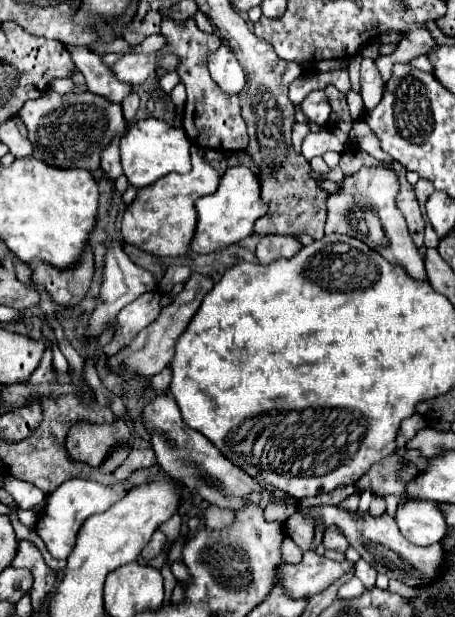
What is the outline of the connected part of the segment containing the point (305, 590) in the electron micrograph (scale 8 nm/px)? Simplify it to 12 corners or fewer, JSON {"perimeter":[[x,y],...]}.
{"perimeter":[[306,552],[276,568],[288,598],[310,598],[352,568]]}

